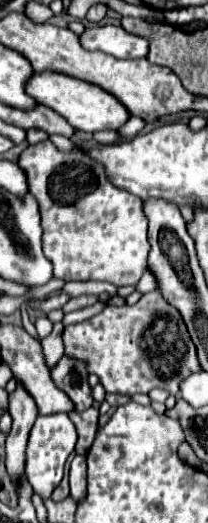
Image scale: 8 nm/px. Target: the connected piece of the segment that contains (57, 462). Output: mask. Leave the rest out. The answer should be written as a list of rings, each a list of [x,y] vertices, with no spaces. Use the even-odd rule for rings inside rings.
[[[66,413],[38,415],[26,447],[26,475],[34,493],[38,493],[42,499],[48,499],[62,481],[64,463],[66,457],[74,451],[74,445],[76,445],[76,429]]]

